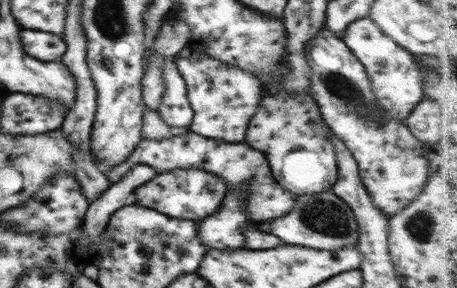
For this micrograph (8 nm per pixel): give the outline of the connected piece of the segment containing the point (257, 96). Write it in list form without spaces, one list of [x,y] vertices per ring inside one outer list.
[[[184,52],[175,56],[175,61],[179,73],[184,77],[187,84],[187,97],[194,111],[189,130],[206,138],[222,139],[230,143],[244,142],[248,124],[250,124],[250,120],[253,120],[252,116],[256,114],[263,97],[261,80],[252,76],[250,72],[244,72],[240,68],[234,68],[234,66],[226,66],[226,63],[218,62],[212,57],[203,57],[200,60],[196,55]]]

